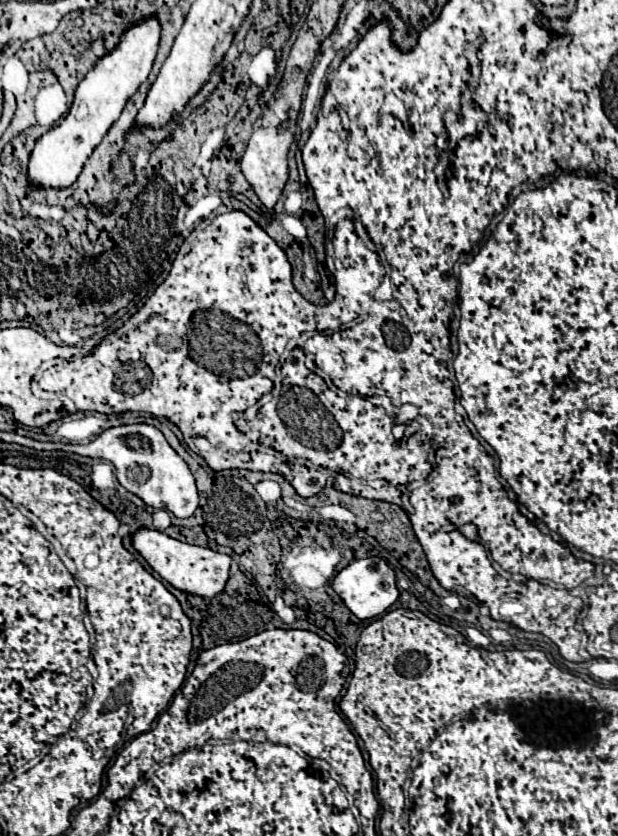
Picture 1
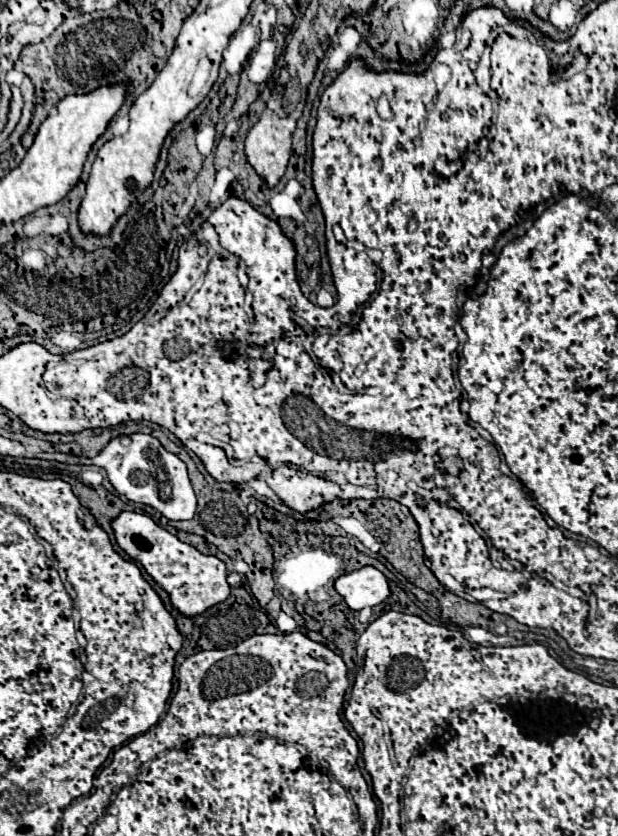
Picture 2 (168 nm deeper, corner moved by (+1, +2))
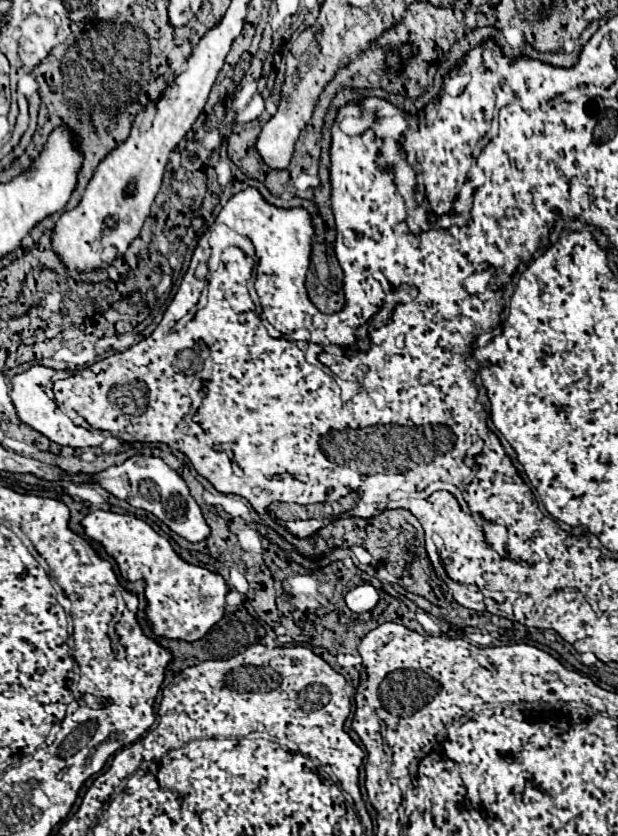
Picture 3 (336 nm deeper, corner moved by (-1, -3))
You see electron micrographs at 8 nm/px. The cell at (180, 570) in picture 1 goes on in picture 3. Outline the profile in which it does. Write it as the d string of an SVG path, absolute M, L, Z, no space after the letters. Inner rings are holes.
M93 510L81 520L81 526L93 542L101 544L103 550L115 558L125 580L145 582L145 618L155 636L195 642L223 618L225 596L229 592L223 576L181 560L173 552L169 540L159 536L143 520L135 518L133 514Z

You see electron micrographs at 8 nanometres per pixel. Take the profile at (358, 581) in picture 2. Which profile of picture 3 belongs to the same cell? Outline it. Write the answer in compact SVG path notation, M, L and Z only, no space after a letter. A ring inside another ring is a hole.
M363 584L363 586L357 586L357 588L349 590L347 596L345 596L345 602L347 602L351 612L363 614L363 612L369 612L377 606L379 592L371 584Z

